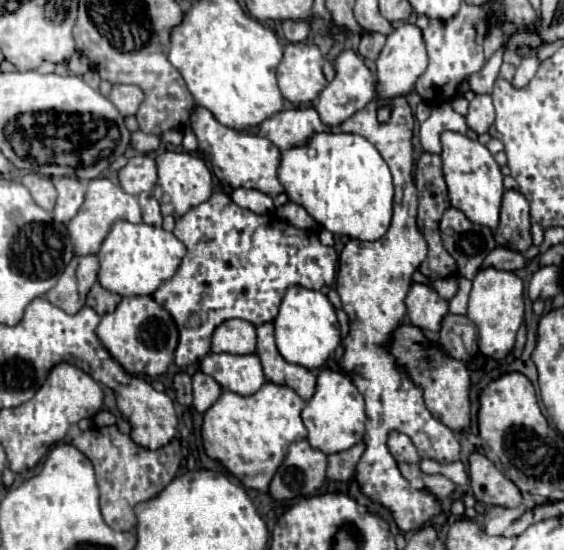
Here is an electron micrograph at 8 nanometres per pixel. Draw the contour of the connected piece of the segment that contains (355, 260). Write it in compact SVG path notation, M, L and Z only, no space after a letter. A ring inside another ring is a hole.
M397 96L391 100L383 98L373 100L363 110L347 118L343 124L333 128L323 124L317 110L311 106L311 108L293 108L277 112L275 116L263 120L259 130L259 134L269 138L279 150L303 144L309 136L319 132L329 132L329 130L355 132L367 138L379 150L379 154L383 156L393 174L393 184L395 184L393 220L387 234L375 242L349 240L339 254L335 288L341 296L341 304L349 318L351 332L345 340L341 340L339 348L335 350L335 364L337 368L343 368L345 374L349 372L353 384L361 390L367 408L367 426L365 426L367 450L361 456L361 462L357 464L357 480L361 484L363 494L367 494L375 502L381 502L385 508L393 510L395 522L401 532L417 530L429 518L439 514L439 502L431 492L415 490L403 478L395 458L387 448L389 432L397 430L407 434L413 440L421 458L431 458L441 464L459 460L459 442L455 434L445 424L437 422L429 414L429 410L425 410L421 390L417 390L417 386L413 386L413 382L405 378L403 370L397 370L397 366L393 366L393 358L389 358L389 354L381 350L381 342L389 338L389 330L393 330L397 322L405 322L403 300L405 294L409 292L411 276L419 268L419 264L427 258L427 242L417 228L417 188L413 180L413 146L411 146L413 126L415 126L415 116L407 104L407 98ZM385 104L391 108L391 116L387 122L379 122L377 110Z

